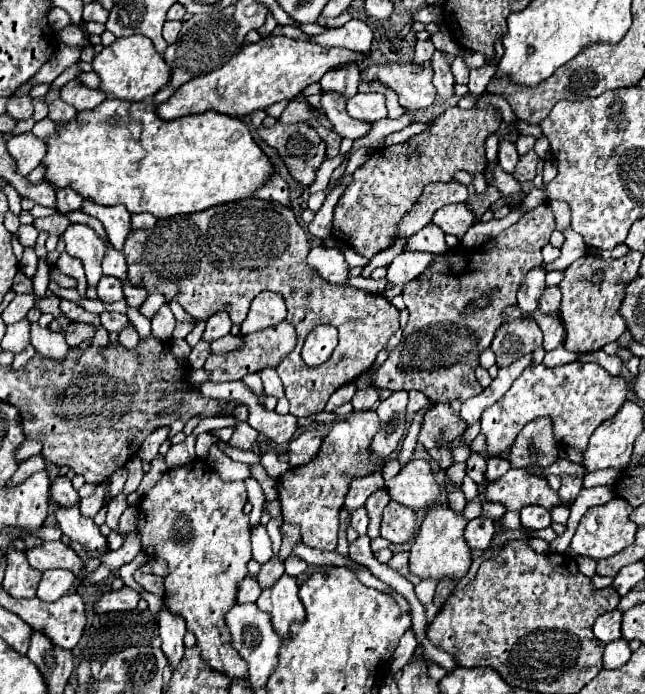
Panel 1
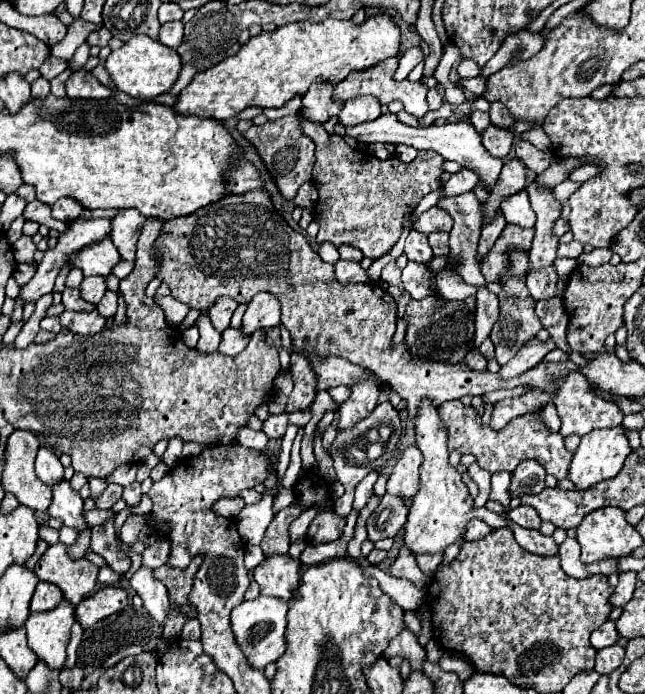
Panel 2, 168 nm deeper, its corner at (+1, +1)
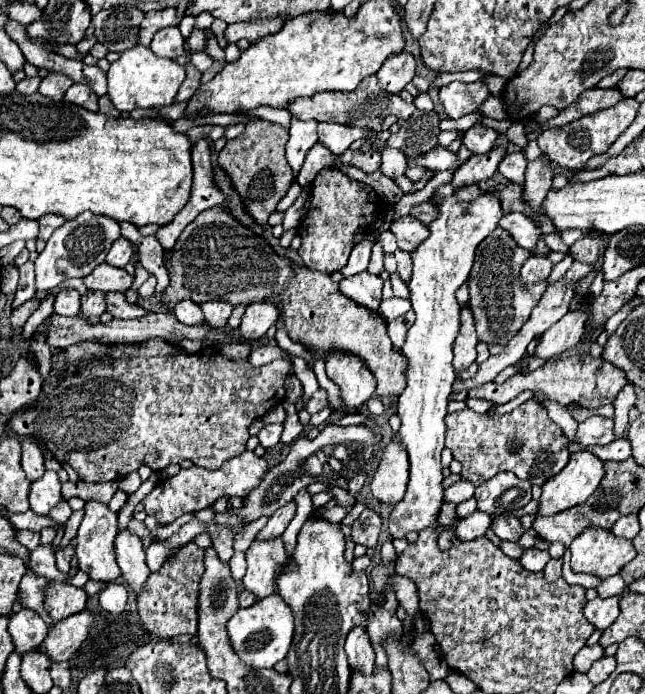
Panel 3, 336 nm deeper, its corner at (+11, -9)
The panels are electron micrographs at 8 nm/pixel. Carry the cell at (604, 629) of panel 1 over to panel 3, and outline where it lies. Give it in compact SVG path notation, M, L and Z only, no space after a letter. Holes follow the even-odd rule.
M597 643L597 645L591 645L591 647L583 647L577 651L575 659L573 659L573 667L581 673L587 673L591 669L591 665L603 657L603 647Z

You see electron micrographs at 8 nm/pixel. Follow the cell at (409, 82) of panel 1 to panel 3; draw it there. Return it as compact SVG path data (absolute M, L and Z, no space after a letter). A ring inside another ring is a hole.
M357 87L357 91L351 91L351 93L325 91L325 93L313 95L313 97L293 99L293 103L289 103L287 111L291 113L291 117L303 119L303 121L313 119L317 123L327 121L327 123L343 123L343 125L351 125L351 127L369 127L373 131L381 131L381 123L387 115L397 115L399 119L407 119L415 111L415 105L405 103L399 95L385 93L383 89L375 89L375 91L367 93L365 89Z

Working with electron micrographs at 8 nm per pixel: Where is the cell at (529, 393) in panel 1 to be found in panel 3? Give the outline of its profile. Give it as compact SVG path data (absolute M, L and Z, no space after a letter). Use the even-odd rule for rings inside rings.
M589 417L587 421L579 423L577 439L583 447L587 447L587 445L607 445L607 443L615 441L613 419Z

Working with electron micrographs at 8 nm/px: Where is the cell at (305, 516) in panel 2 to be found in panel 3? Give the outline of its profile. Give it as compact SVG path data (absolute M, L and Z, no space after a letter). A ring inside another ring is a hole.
M337 505L337 507L333 507L333 509L321 509L321 517L323 519L327 519L327 521L331 521L331 523L341 523L341 519L347 515L351 511L351 507L341 507L341 505Z

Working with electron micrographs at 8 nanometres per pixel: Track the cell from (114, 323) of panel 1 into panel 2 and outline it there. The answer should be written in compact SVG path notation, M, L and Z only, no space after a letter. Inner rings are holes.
M113 291L105 293L105 297L97 305L97 311L101 313L101 317L105 317L105 319L115 317L115 313L117 313L117 299L119 299L117 293L113 293Z

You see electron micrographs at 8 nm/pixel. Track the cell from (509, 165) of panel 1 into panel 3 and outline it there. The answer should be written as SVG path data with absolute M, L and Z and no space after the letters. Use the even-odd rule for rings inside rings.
M477 123L463 135L463 145L473 155L481 155L481 153L487 153L495 147L495 139L497 139L497 133L493 129Z

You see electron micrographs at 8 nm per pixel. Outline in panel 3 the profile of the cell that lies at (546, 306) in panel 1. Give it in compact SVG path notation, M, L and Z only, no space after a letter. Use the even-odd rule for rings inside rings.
M531 255L521 269L521 279L523 283L537 283L541 279L547 279L551 273L553 263L545 255Z

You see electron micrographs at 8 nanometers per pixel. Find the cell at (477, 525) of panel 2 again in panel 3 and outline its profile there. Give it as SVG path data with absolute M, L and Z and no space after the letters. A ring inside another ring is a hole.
M475 511L471 513L469 517L463 517L457 521L457 527L455 527L455 533L461 541L471 541L471 539L477 539L477 537L483 537L485 531L489 529L491 525L491 517L483 511Z

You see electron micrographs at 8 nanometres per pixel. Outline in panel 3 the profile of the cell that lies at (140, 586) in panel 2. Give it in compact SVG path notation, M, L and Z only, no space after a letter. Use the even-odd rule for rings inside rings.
M121 529L115 539L117 565L123 571L125 581L135 593L141 593L145 579L149 577L149 567L145 565L145 551L139 537L131 535L129 529Z

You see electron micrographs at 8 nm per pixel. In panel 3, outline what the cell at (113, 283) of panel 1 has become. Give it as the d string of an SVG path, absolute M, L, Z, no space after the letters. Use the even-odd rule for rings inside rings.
M61 289L55 299L55 313L57 315L79 315L81 303L79 293L75 289Z

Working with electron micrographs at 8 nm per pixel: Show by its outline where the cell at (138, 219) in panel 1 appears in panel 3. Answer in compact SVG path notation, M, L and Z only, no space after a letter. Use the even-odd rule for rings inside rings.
M149 339L139 349L117 347L103 355L101 343L79 343L71 345L59 355L51 357L53 367L65 367L67 363L79 363L81 369L73 379L65 379L53 387L55 371L51 381L43 385L49 393L47 399L31 411L15 413L9 421L9 429L19 437L31 437L47 455L69 463L81 481L115 481L141 465L153 471L165 469L169 463L189 459L191 463L217 469L227 459L233 459L245 451L249 439L249 425L261 419L269 409L281 405L285 399L285 379L293 375L293 365L287 359L275 359L263 367L253 367L249 361L231 361L221 355L219 349L203 347L197 353L187 353L163 339Z

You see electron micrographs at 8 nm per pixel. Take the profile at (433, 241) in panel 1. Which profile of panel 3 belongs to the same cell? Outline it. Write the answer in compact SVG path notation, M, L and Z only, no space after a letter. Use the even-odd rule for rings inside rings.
M397 249L395 251L395 259L397 259L397 273L399 273L399 277L405 283L409 283L409 279L411 279L411 267L413 267L411 255L405 253L405 251L401 251L401 249Z

